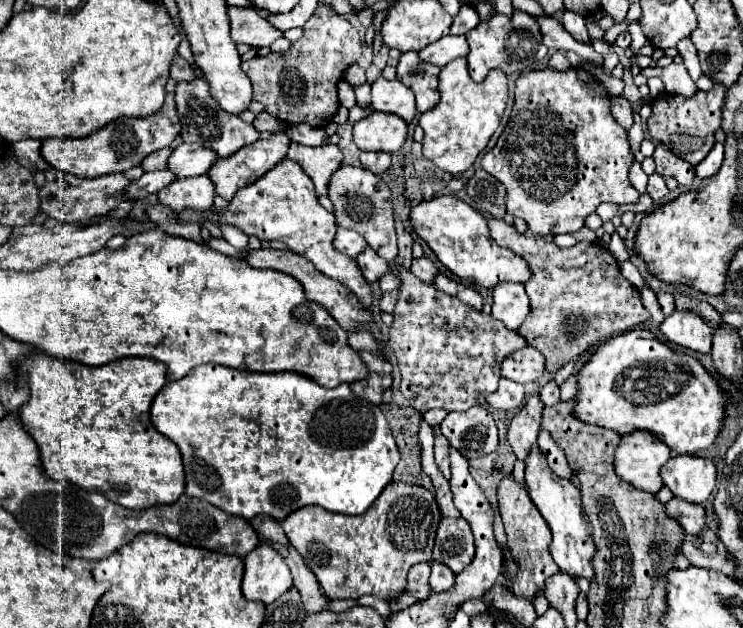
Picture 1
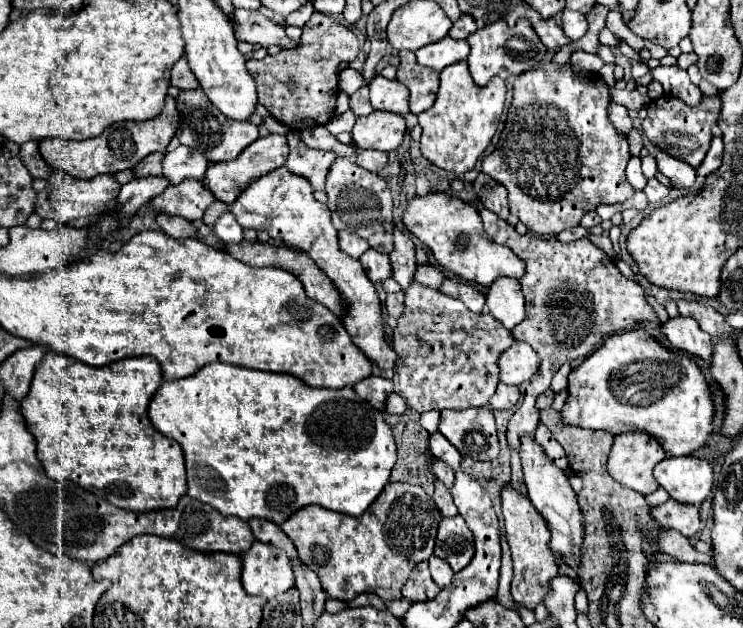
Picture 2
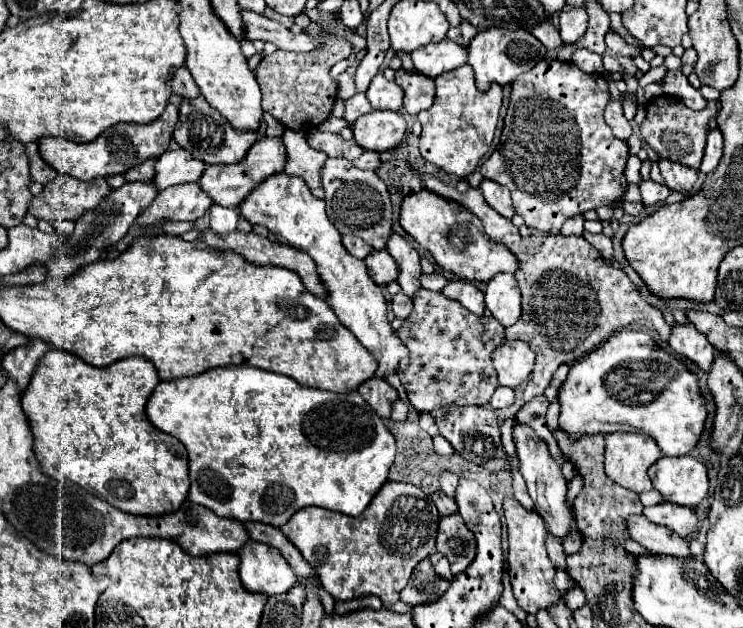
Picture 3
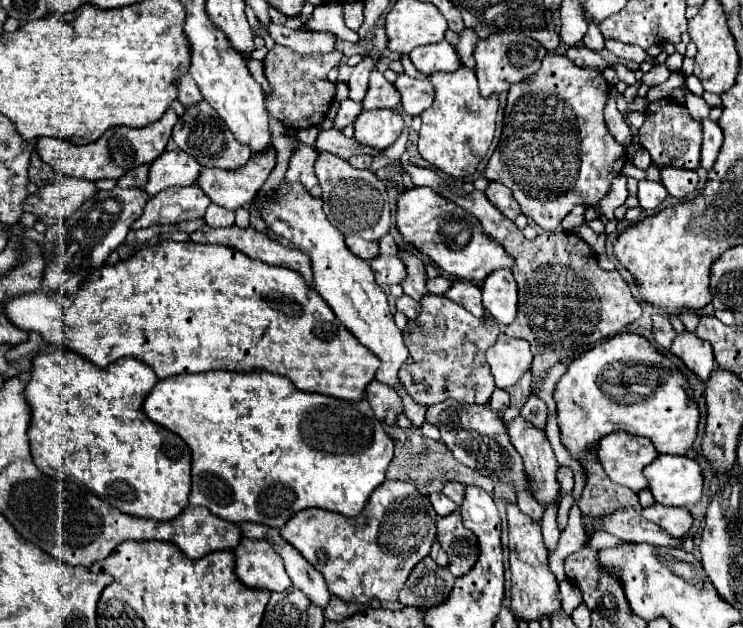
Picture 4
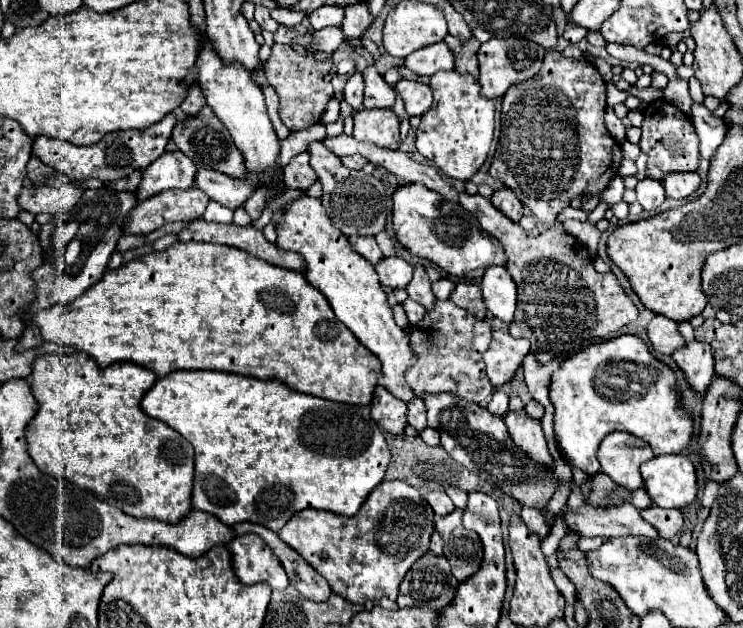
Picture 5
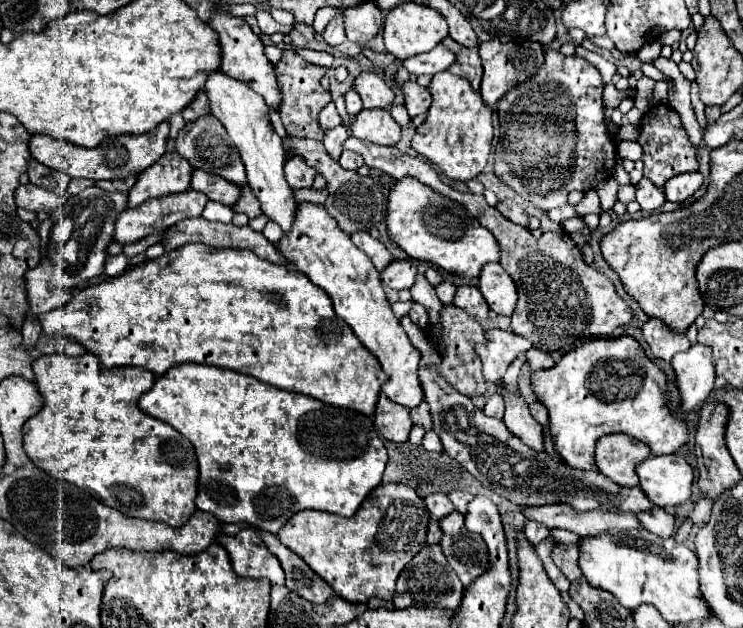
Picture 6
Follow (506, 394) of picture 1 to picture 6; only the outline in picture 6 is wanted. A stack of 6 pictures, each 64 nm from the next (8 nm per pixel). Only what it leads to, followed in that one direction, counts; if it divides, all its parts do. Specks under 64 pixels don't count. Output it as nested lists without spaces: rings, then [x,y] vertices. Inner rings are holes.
[[[494,394],[488,404],[484,406],[482,410],[486,416],[492,416],[492,418],[502,418],[504,416],[504,398],[500,394]]]

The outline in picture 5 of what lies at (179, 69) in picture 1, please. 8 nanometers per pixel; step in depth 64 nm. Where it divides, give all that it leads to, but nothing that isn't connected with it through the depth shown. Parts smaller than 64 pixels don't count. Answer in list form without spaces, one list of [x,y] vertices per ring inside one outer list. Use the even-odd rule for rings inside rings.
[[[192,86],[190,88],[190,94],[188,94],[188,98],[182,102],[182,112],[184,114],[188,114],[188,116],[194,116],[194,114],[198,114],[200,110],[202,110],[202,106],[206,104],[206,100],[204,100],[204,96],[202,96],[202,90],[198,88],[198,86]]]

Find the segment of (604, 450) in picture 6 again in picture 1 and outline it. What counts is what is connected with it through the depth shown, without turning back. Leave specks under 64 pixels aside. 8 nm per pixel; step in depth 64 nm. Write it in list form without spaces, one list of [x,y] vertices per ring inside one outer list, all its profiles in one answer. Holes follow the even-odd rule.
[[[638,430],[624,434],[614,452],[616,474],[644,492],[658,492],[662,488],[660,466],[674,456],[654,434]]]

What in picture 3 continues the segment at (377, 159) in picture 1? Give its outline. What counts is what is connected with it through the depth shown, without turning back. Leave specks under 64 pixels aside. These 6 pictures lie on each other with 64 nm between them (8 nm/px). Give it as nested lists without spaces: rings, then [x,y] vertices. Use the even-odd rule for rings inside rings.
[[[364,152],[360,158],[352,160],[354,166],[362,168],[362,170],[378,170],[380,166],[380,154],[378,152]]]

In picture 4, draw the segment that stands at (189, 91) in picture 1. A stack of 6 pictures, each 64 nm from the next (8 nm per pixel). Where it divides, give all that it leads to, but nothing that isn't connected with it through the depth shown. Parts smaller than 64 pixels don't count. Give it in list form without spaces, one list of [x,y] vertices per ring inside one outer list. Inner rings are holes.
[[[206,100],[184,112],[184,116],[178,120],[178,124],[172,130],[172,140],[178,144],[180,150],[194,156],[194,160],[198,160],[200,166],[238,170],[250,160],[250,150],[234,140],[232,132],[226,128],[226,124],[222,124],[220,116],[214,112],[214,108],[210,108]]]

